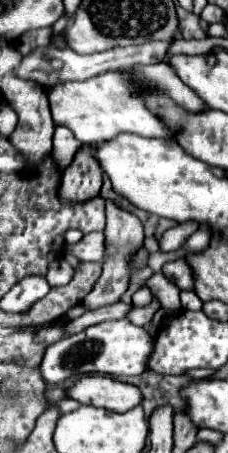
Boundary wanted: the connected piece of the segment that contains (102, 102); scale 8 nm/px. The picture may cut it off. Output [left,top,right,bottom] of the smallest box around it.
[48,62,208,144]

